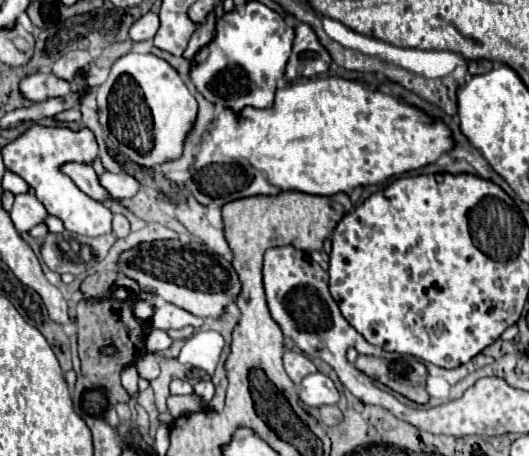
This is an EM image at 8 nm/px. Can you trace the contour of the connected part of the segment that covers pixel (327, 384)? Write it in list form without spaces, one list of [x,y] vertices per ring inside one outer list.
[[[313,373],[307,375],[301,383],[299,397],[303,403],[311,407],[321,407],[321,405],[335,405],[339,401],[339,393],[335,383],[323,375],[323,373]]]

